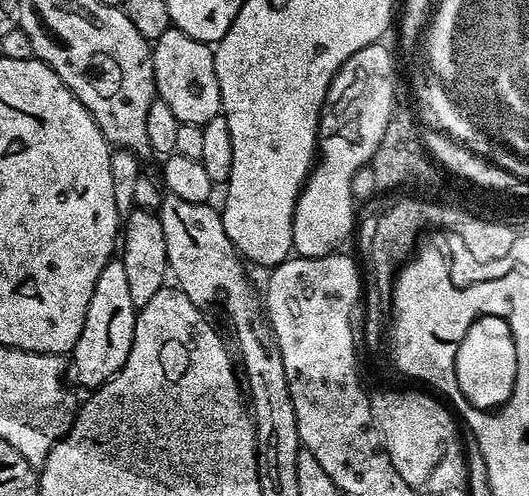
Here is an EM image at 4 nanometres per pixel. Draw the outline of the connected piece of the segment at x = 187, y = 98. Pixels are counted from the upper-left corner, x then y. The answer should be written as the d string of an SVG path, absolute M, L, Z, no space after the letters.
M172 26L160 39L153 41L152 55L157 99L168 102L168 107L172 109L172 114L176 114L179 124L203 125L220 115L222 99L220 98L220 86L216 78L216 66L211 45L202 44L196 38L192 38Z

